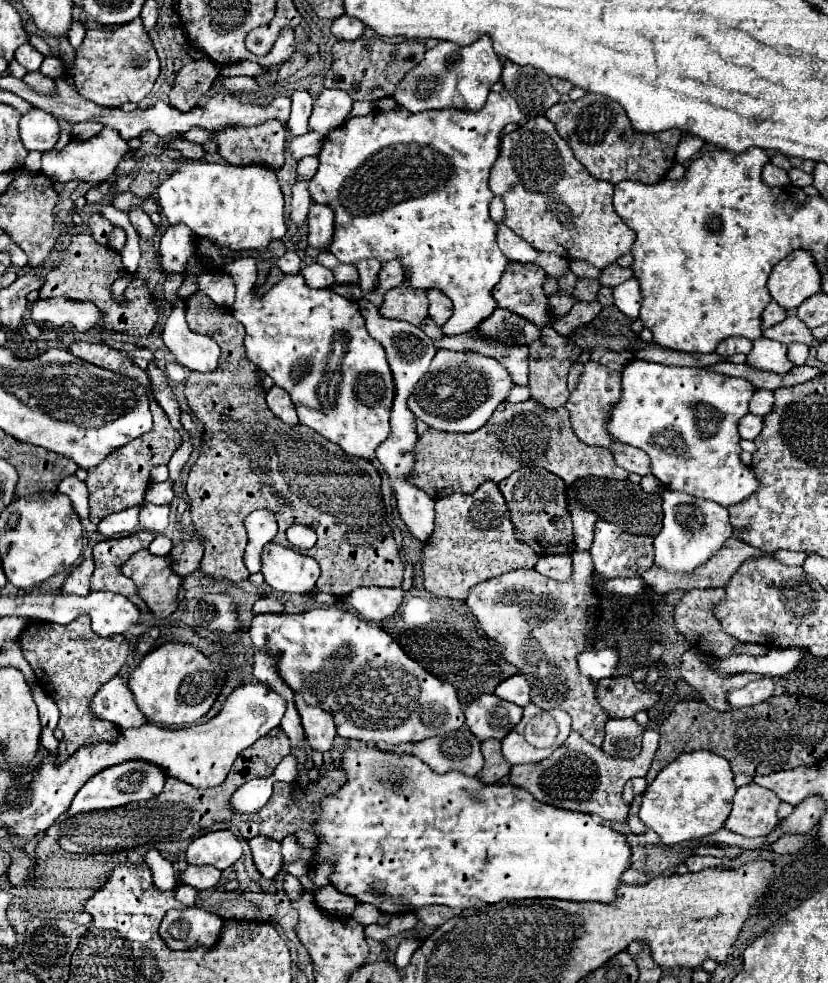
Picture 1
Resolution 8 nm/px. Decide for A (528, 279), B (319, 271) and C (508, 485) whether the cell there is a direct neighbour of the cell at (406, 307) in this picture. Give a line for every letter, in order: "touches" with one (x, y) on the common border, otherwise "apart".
A: apart
B: apart
C: apart

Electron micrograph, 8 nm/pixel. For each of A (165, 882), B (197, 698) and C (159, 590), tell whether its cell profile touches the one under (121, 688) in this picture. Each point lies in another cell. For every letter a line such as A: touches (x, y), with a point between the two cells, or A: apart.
A: apart
B: touches (135, 701)
C: apart

